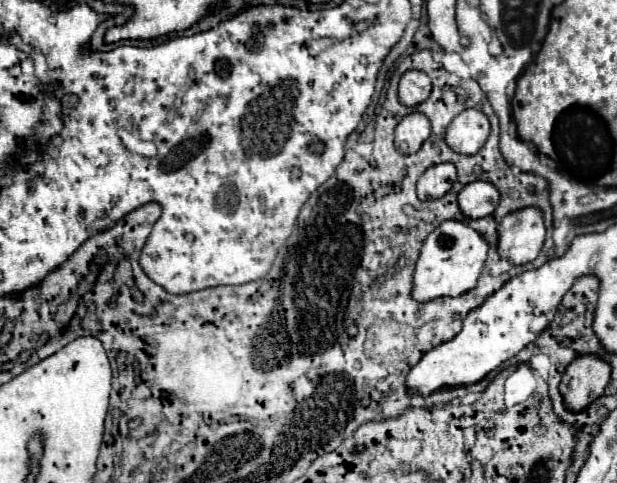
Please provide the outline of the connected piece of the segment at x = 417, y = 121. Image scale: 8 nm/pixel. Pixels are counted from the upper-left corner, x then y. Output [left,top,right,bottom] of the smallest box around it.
[395,113,431,155]

